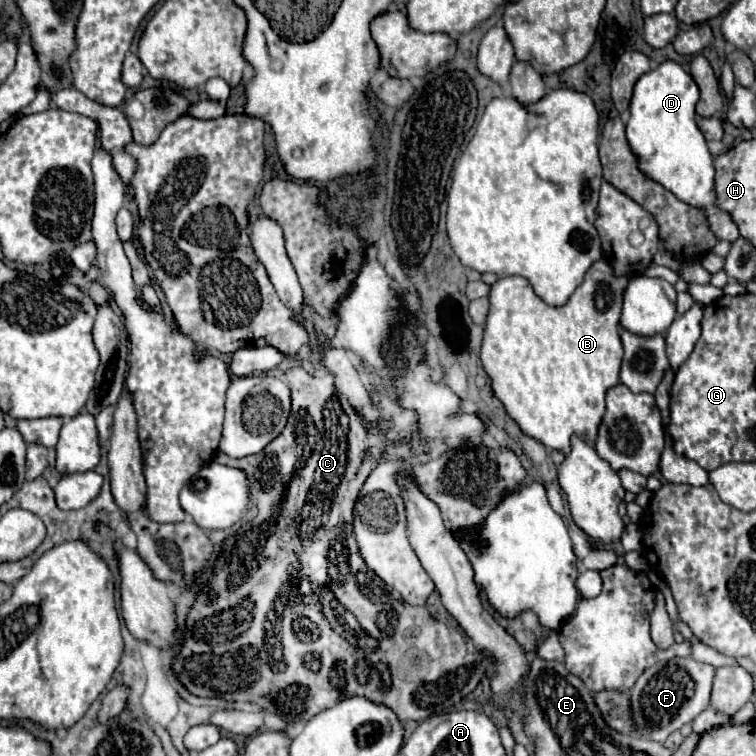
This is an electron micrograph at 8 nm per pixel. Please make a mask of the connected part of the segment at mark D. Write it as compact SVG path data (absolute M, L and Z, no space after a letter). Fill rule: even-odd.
M665 60L657 68L645 72L635 84L635 92L633 92L633 100L631 100L631 116L627 122L627 140L629 140L629 146L633 148L633 152L637 152L637 158L641 160L641 170L649 178L659 182L667 190L671 190L679 200L685 200L687 204L697 206L697 208L705 208L709 226L713 228L717 238L723 240L723 236L725 236L725 240L729 238L729 242L735 242L739 238L737 226L733 224L732 218L727 212L719 210L714 205L713 174L715 174L715 170L713 170L713 156L707 150L707 142L697 128L695 119L697 100L699 100L699 88L697 88L695 80L691 78L691 74L685 72L681 68L681 64L677 64L675 60Z

